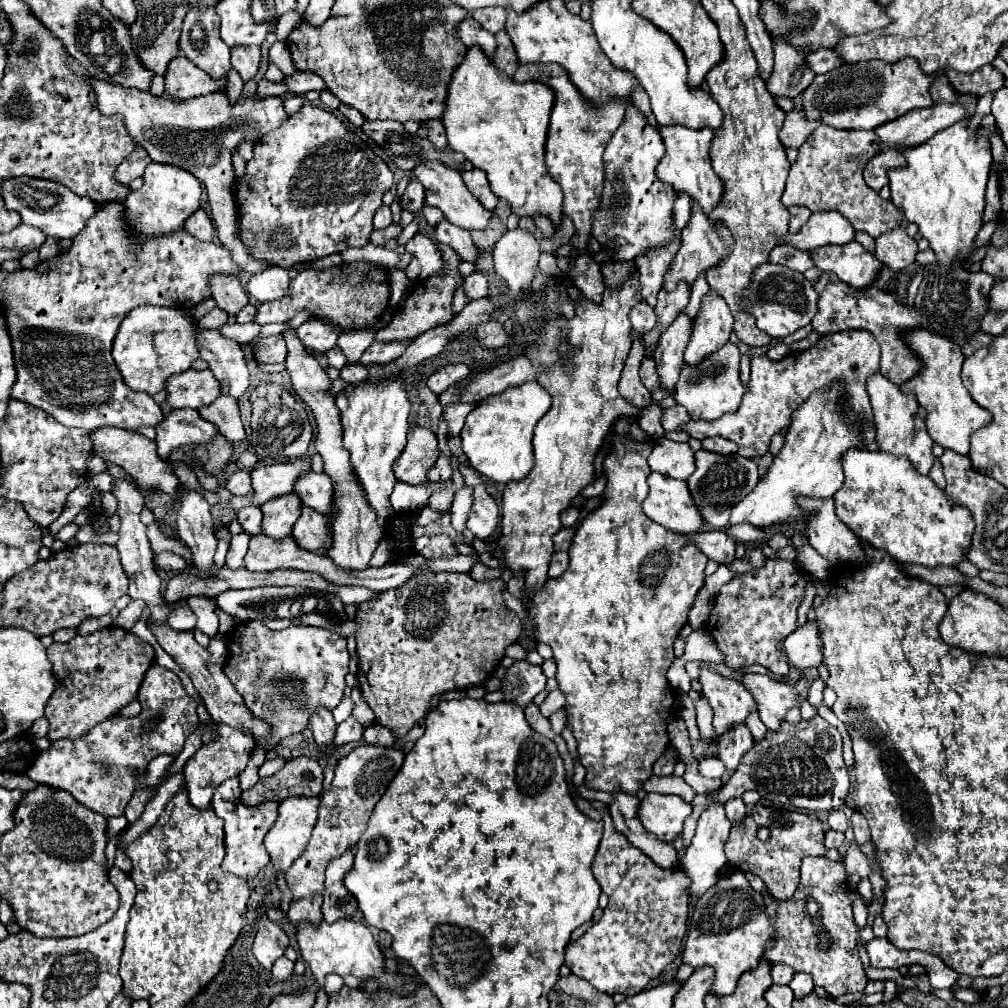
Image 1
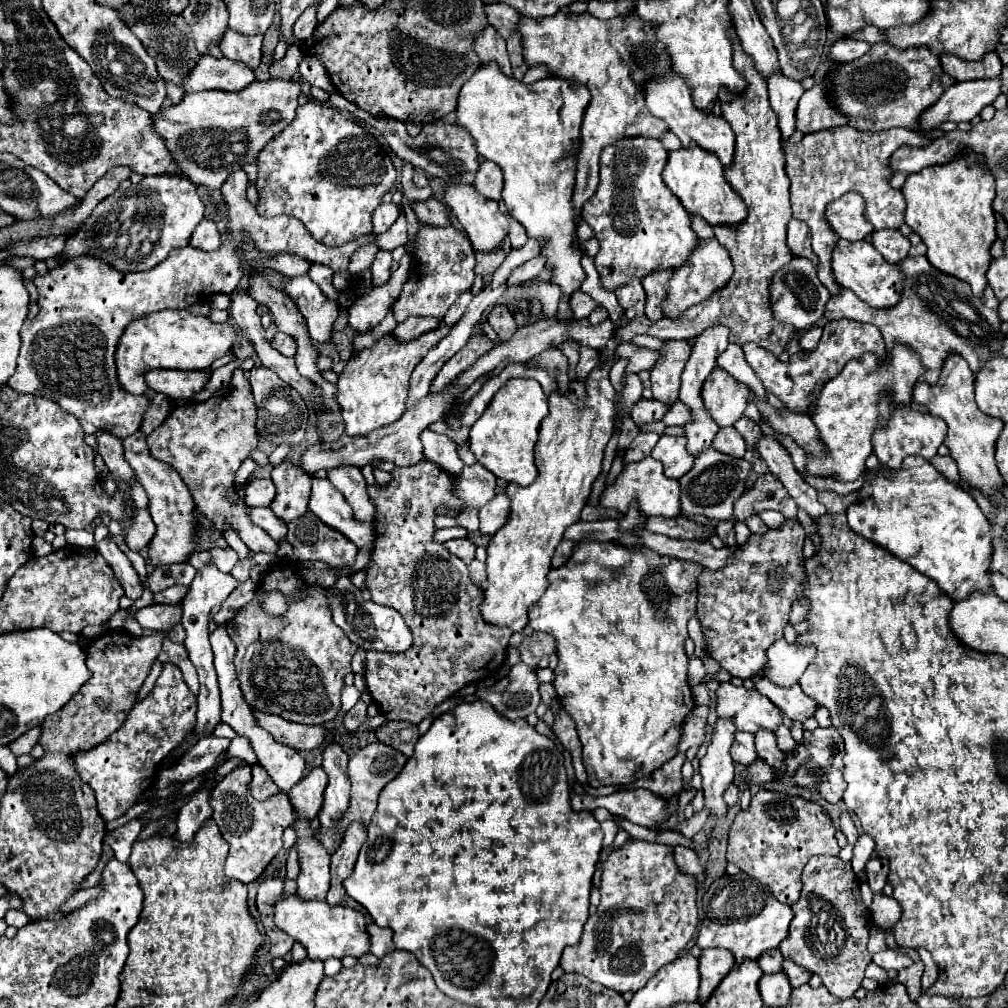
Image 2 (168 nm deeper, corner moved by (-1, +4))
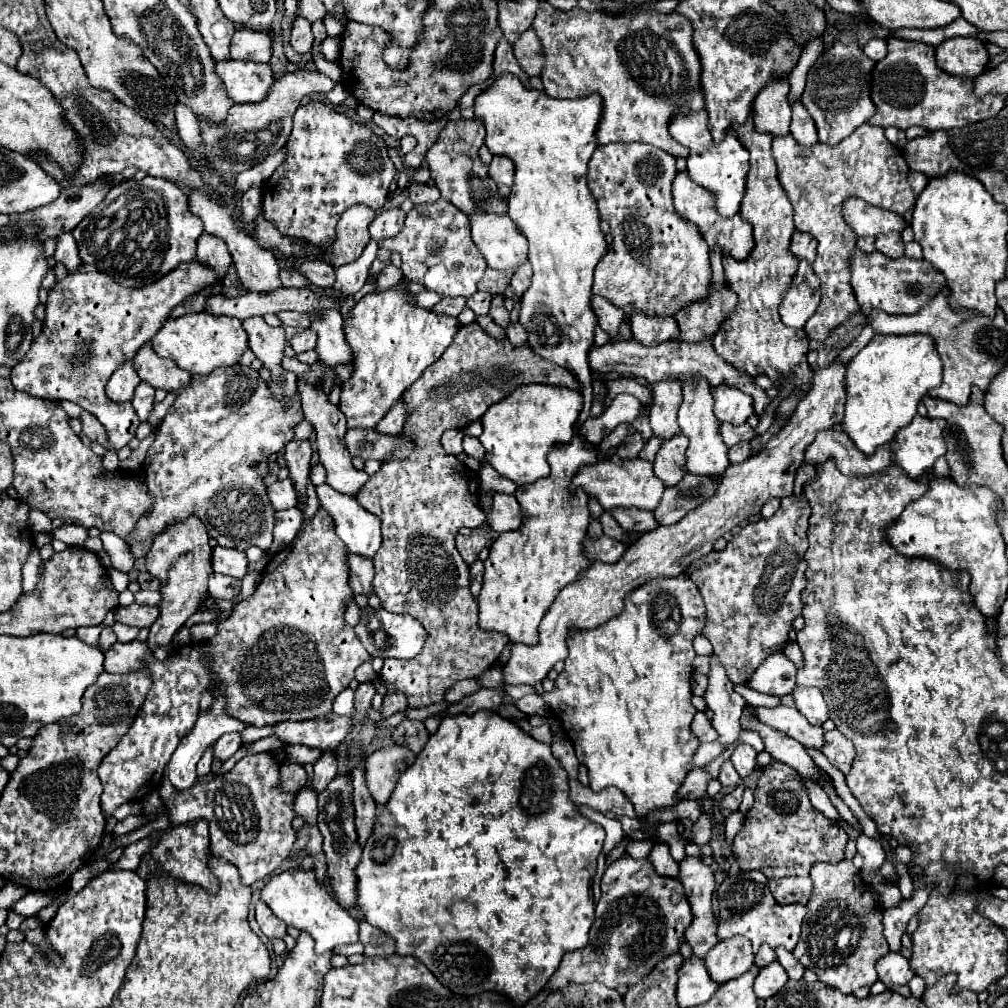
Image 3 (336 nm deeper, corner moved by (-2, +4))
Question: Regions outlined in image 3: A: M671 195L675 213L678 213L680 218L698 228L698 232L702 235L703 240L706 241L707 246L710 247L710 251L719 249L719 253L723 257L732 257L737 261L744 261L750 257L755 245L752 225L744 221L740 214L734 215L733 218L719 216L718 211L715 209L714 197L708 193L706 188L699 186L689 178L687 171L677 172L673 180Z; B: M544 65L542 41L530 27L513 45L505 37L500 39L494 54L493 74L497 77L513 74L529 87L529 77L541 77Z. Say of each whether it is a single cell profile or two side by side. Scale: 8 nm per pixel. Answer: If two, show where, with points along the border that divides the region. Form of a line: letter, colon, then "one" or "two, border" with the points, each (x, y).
A: one
B: two, border (512, 45), (513, 56), (528, 77)

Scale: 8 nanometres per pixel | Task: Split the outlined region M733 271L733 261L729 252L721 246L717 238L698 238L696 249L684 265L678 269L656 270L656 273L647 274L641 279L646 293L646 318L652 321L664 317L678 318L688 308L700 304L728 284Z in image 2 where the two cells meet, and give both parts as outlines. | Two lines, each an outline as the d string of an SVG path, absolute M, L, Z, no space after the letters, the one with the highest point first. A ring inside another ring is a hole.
M698 238L696 249L689 255L688 262L678 269L673 269L673 275L668 280L667 295L662 302L664 317L678 318L688 308L700 304L728 284L733 271L733 261L729 252L721 246L717 238Z
M673 269L656 270L656 273L647 274L641 279L646 293L645 315L649 320L657 321L664 318L662 302L668 290L668 280L673 275Z

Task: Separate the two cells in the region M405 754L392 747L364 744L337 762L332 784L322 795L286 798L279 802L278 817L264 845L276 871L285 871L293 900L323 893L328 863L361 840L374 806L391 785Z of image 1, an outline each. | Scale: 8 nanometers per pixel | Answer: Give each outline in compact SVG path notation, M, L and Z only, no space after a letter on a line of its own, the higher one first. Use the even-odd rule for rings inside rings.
M364 744L354 748L350 754L337 762L332 784L327 792L324 791L320 795L318 819L310 840L306 843L306 849L285 871L293 900L324 892L325 870L328 863L346 850L355 849L366 831L374 806L383 798L384 792L403 766L404 760L405 754L401 749Z
M320 795L286 798L279 802L278 817L265 837L264 845L276 871L286 871L306 849L306 843L318 819Z

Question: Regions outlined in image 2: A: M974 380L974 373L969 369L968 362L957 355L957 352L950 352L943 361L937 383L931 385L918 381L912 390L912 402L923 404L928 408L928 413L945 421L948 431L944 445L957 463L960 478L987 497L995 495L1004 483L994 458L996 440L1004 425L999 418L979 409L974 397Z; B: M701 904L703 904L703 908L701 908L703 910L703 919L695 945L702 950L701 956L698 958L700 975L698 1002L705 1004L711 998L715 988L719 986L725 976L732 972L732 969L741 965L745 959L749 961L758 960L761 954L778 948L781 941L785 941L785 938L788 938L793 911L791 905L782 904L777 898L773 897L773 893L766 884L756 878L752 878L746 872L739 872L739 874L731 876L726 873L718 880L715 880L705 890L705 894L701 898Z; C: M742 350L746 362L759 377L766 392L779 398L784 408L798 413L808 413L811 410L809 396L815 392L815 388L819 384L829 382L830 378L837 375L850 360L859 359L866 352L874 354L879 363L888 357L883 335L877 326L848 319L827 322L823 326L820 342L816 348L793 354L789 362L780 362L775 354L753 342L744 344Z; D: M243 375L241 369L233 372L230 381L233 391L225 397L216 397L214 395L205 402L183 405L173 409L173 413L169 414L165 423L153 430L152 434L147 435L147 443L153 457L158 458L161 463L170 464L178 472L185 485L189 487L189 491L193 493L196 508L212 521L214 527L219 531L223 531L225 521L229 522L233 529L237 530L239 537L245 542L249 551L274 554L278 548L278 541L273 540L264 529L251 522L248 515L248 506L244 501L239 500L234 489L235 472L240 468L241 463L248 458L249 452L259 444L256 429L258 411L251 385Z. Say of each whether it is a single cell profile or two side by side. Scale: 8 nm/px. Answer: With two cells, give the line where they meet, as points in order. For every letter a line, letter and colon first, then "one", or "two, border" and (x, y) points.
A: one
B: two, border (702, 950), (709, 947), (722, 947), (726, 949), (732, 955), (735, 967)
C: one
D: one

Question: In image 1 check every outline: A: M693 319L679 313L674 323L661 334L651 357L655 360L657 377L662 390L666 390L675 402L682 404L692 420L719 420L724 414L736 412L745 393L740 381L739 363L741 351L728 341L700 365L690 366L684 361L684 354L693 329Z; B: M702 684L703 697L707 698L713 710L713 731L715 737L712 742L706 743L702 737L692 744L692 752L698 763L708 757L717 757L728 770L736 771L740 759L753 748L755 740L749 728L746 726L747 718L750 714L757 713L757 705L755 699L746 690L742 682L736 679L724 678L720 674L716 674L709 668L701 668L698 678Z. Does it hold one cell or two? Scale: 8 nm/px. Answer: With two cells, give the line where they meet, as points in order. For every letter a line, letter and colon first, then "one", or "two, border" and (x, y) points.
A: two, border (684, 362), (681, 365), (679, 378), (671, 395)
B: two, border (745, 725), (737, 724), (718, 738), (714, 737)

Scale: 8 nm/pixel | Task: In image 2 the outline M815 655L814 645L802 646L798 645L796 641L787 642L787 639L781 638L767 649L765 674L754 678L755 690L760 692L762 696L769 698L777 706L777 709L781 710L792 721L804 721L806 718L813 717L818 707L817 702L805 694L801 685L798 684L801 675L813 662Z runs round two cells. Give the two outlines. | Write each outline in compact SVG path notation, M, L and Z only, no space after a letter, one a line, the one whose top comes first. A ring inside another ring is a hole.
M781 638L767 649L765 677L783 687L798 684L816 655L814 645L798 645Z
M760 675L755 676L754 685L757 692L769 698L777 706L777 709L792 721L804 721L806 718L813 717L818 707L817 702L805 694L799 684L783 687L770 681L765 675Z

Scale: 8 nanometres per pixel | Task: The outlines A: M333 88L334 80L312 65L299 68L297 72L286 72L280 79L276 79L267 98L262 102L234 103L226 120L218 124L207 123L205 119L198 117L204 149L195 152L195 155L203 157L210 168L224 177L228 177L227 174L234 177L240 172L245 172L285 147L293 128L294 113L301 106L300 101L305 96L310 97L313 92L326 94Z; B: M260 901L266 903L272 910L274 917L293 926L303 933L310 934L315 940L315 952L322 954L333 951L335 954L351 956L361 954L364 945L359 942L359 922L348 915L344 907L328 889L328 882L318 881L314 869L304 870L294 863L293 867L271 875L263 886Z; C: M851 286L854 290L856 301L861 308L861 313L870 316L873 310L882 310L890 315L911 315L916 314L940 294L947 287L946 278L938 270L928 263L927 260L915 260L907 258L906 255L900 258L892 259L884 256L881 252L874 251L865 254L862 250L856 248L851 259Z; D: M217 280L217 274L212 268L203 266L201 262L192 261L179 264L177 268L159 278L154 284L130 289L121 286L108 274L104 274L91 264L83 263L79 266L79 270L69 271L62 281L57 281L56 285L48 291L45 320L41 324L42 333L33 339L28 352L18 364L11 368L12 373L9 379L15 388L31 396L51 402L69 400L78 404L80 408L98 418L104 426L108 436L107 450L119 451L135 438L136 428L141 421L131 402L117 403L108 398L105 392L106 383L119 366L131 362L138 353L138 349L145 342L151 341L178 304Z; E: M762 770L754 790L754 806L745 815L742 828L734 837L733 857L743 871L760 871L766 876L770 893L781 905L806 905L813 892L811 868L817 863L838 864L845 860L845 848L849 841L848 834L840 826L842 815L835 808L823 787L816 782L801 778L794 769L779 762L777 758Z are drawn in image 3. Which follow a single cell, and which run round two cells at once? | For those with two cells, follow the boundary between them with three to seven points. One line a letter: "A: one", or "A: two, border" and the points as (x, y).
A: one
B: two, border (358, 941), (340, 944), (333, 951)
C: one
D: one
E: two, border (801, 778), (810, 802), (826, 817), (838, 823)

